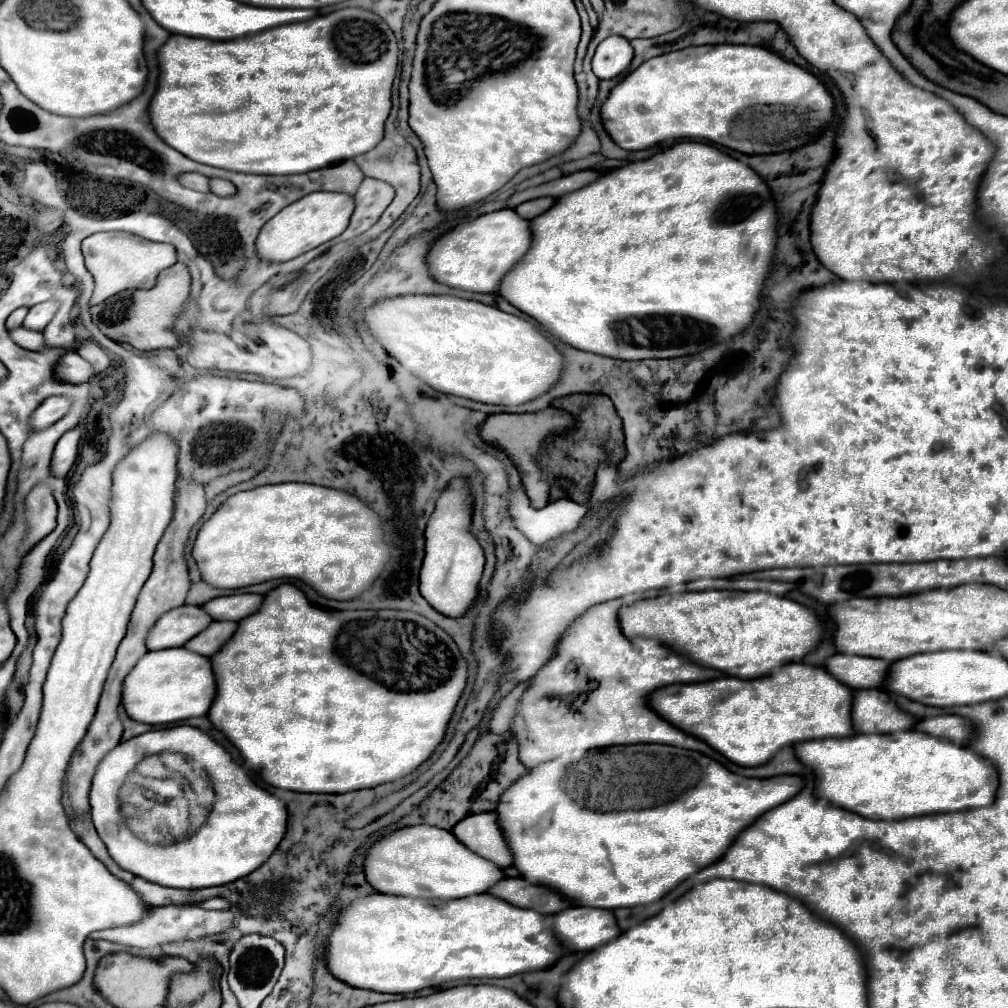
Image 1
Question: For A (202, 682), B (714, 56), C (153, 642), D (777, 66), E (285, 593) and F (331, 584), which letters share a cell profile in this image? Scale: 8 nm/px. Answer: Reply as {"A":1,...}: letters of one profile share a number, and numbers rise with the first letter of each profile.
{"A":1,"B":2,"C":3,"D":2,"E":4,"F":5}

